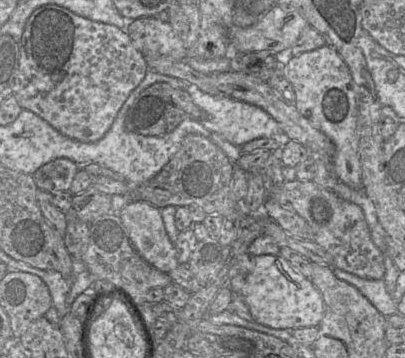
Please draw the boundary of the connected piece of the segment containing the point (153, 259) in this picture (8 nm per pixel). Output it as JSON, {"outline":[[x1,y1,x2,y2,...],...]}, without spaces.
{"outline":[[132,201,119,212,118,216,131,244,144,261,166,274,179,265,160,208,145,201]]}

